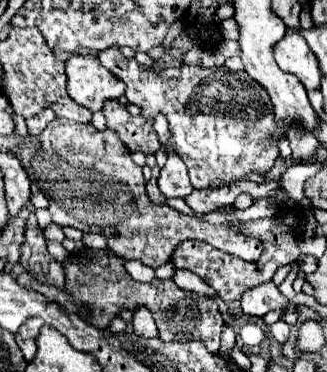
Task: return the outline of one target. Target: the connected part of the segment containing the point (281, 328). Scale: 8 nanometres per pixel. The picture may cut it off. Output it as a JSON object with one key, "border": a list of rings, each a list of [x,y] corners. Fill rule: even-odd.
{"border":[[[277,321],[277,323],[273,323],[271,329],[269,329],[269,333],[273,335],[273,339],[279,341],[279,343],[285,343],[285,341],[287,341],[289,331],[291,331],[291,327],[289,327],[285,321]]]}

